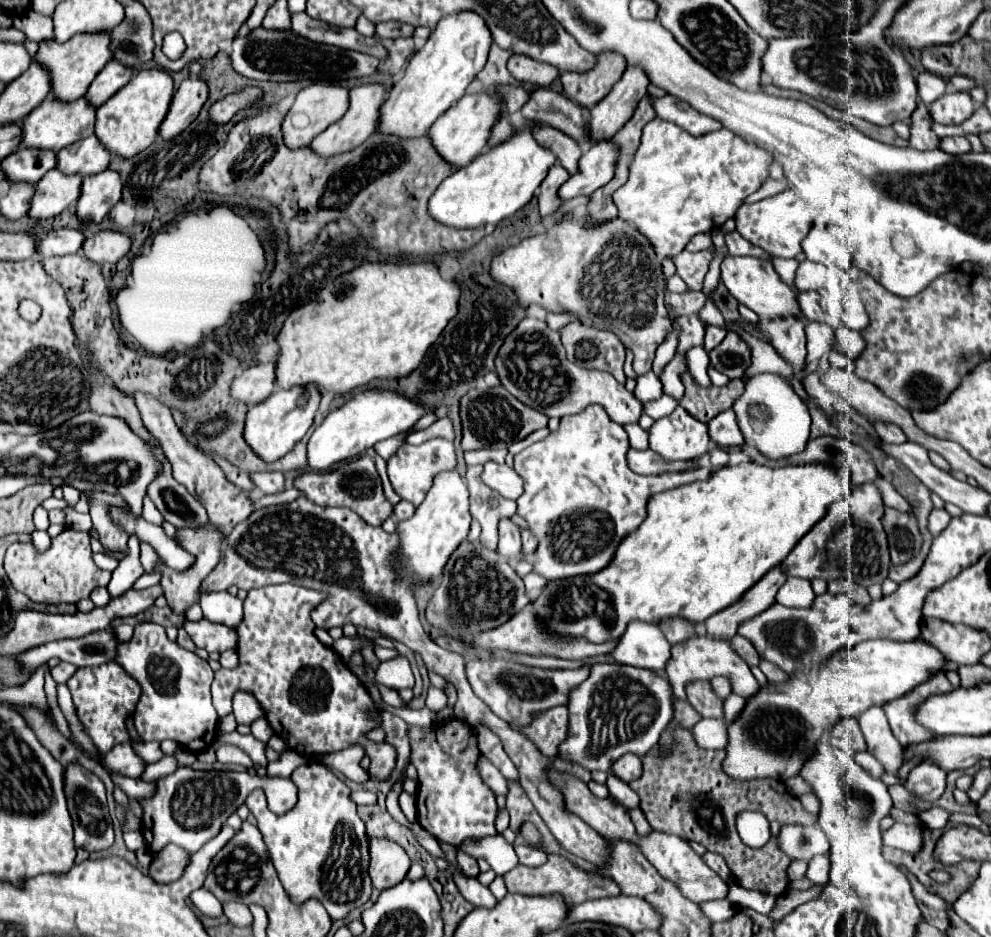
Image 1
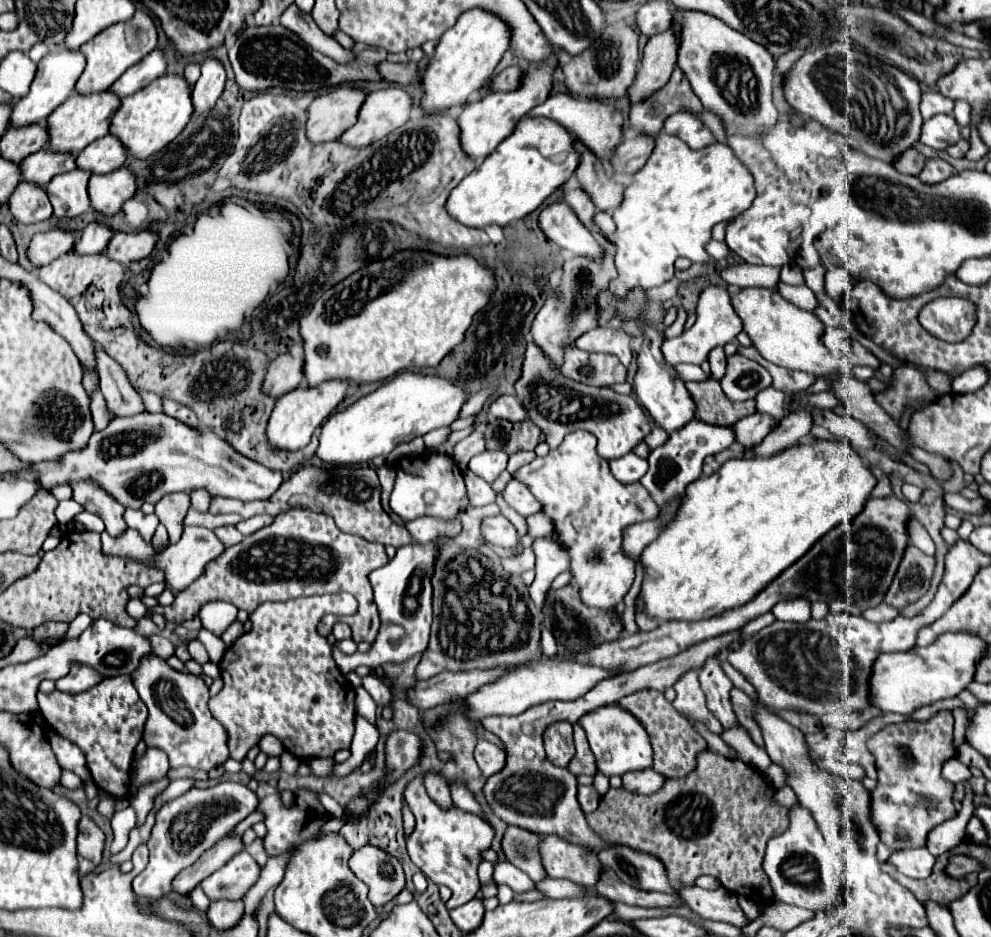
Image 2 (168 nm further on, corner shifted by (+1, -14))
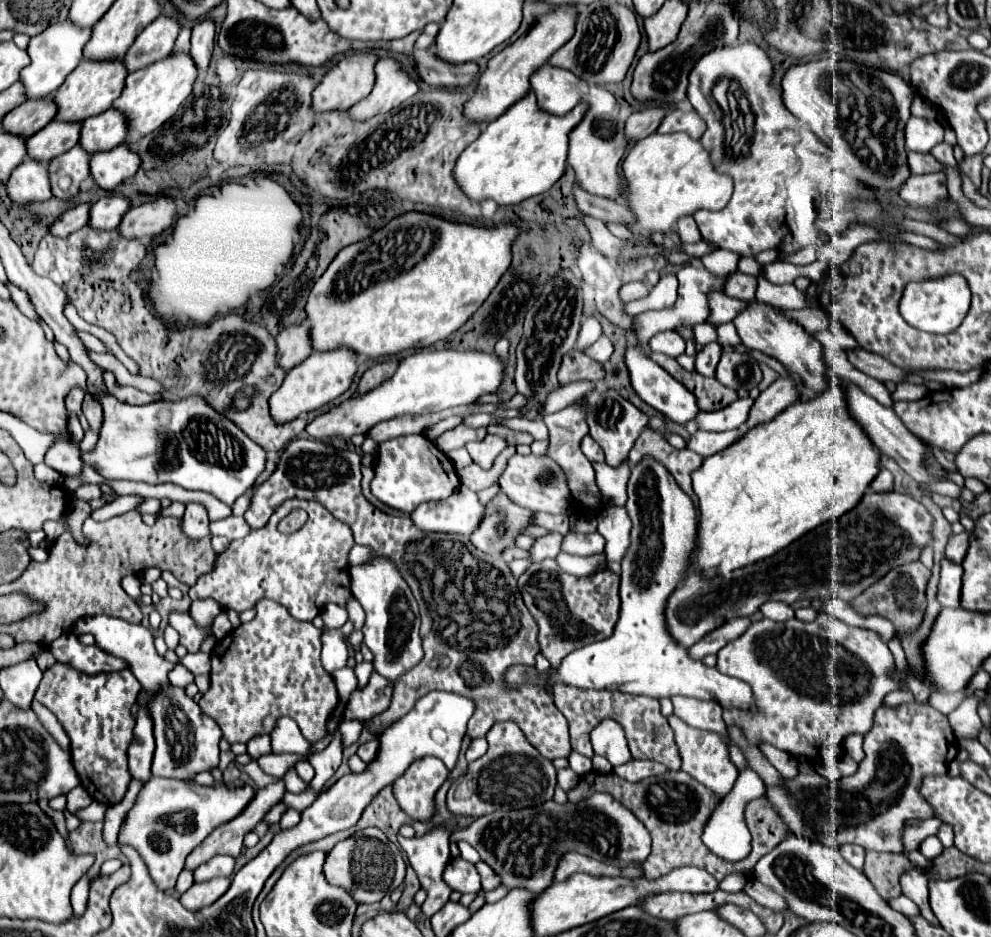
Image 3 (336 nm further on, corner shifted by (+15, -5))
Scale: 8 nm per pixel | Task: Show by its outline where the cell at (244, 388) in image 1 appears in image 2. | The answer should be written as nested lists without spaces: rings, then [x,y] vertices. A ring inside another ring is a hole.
[[[282,354],[270,362],[262,390],[268,396],[276,398],[302,386],[304,382],[306,382],[306,376],[302,376],[302,358]]]

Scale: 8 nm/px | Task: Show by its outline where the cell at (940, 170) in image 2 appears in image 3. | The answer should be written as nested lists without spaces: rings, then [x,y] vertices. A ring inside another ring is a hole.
[[[944,173],[910,175],[906,183],[900,187],[900,197],[908,201],[908,205],[928,207],[932,205],[932,201],[940,201],[940,197],[948,197],[946,175]]]

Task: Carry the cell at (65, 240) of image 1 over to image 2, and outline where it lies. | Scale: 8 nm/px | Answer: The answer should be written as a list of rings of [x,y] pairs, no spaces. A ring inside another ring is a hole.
[[[90,222],[82,230],[82,234],[80,234],[80,238],[74,246],[74,252],[78,252],[78,254],[98,254],[98,252],[106,250],[112,236],[114,236],[112,226],[108,226],[104,222]]]

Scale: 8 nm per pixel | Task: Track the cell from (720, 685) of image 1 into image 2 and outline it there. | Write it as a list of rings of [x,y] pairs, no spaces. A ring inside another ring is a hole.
[[[695,670],[684,674],[682,680],[678,680],[678,686],[674,686],[674,690],[678,692],[678,696],[672,702],[672,706],[678,710],[678,714],[682,714],[686,720],[704,722],[710,732],[714,732],[716,736],[722,736],[720,722],[706,708],[706,698],[704,698],[704,692],[700,687]]]

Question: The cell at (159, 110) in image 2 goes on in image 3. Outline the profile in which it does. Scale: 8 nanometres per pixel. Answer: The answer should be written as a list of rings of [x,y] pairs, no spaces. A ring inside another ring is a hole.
[[[172,53],[164,61],[152,63],[146,69],[140,69],[136,73],[130,73],[126,77],[126,85],[120,93],[120,97],[114,101],[114,109],[118,109],[128,123],[128,131],[138,131],[142,137],[158,129],[164,121],[168,121],[178,107],[184,103],[184,99],[192,93],[192,85],[196,81],[196,65],[190,59],[190,55]]]

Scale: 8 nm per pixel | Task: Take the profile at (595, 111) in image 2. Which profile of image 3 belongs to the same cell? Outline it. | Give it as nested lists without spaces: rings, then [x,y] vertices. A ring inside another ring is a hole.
[[[550,63],[542,65],[534,77],[530,79],[532,91],[538,99],[538,107],[552,113],[552,115],[566,115],[576,105],[586,105],[584,121],[580,121],[570,131],[570,151],[568,151],[568,163],[576,171],[576,181],[594,195],[602,197],[616,197],[620,189],[620,175],[618,175],[618,163],[624,157],[626,151],[626,139],[624,139],[624,123],[618,117],[620,103],[616,97],[600,87],[600,85],[588,85],[586,81],[578,79],[572,71],[556,69]]]

